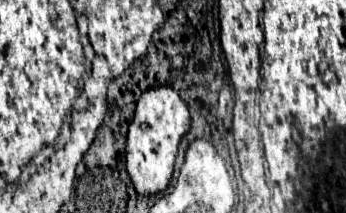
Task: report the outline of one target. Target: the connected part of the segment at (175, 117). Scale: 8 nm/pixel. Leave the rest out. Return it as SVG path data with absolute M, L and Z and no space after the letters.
M152 88L140 96L126 144L126 168L138 194L150 196L168 188L174 174L178 144L188 134L190 122L192 118L188 106L172 88Z

